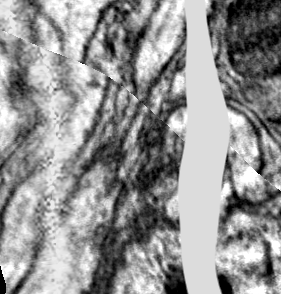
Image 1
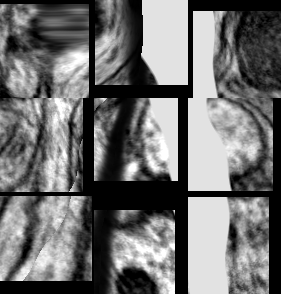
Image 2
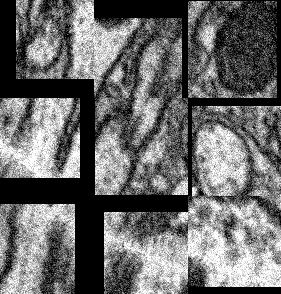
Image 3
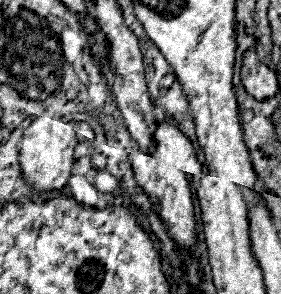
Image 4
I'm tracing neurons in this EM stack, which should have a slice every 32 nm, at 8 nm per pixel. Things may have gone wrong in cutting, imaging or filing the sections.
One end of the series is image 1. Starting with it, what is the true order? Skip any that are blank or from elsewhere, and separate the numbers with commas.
1, 2, 3, 4

